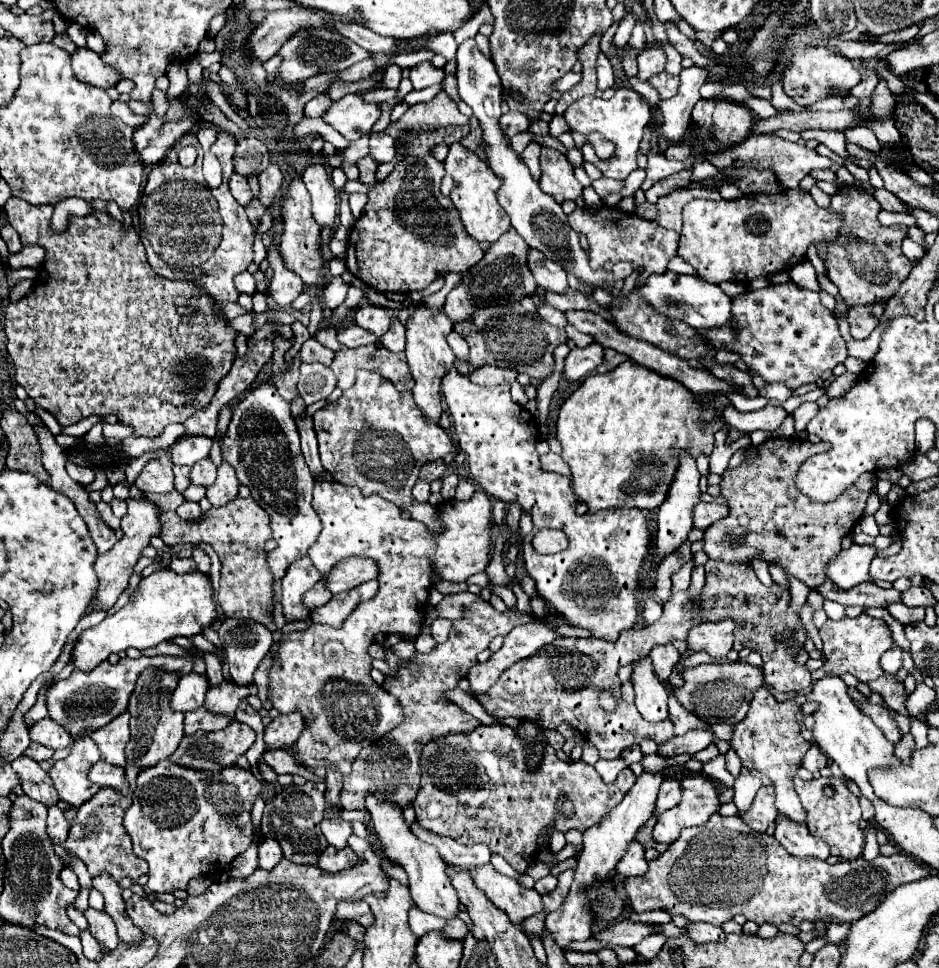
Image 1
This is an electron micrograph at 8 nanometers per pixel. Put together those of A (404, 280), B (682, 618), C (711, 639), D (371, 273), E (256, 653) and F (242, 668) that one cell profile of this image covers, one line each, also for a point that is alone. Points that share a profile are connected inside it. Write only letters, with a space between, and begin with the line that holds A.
A D
B
C
E F

